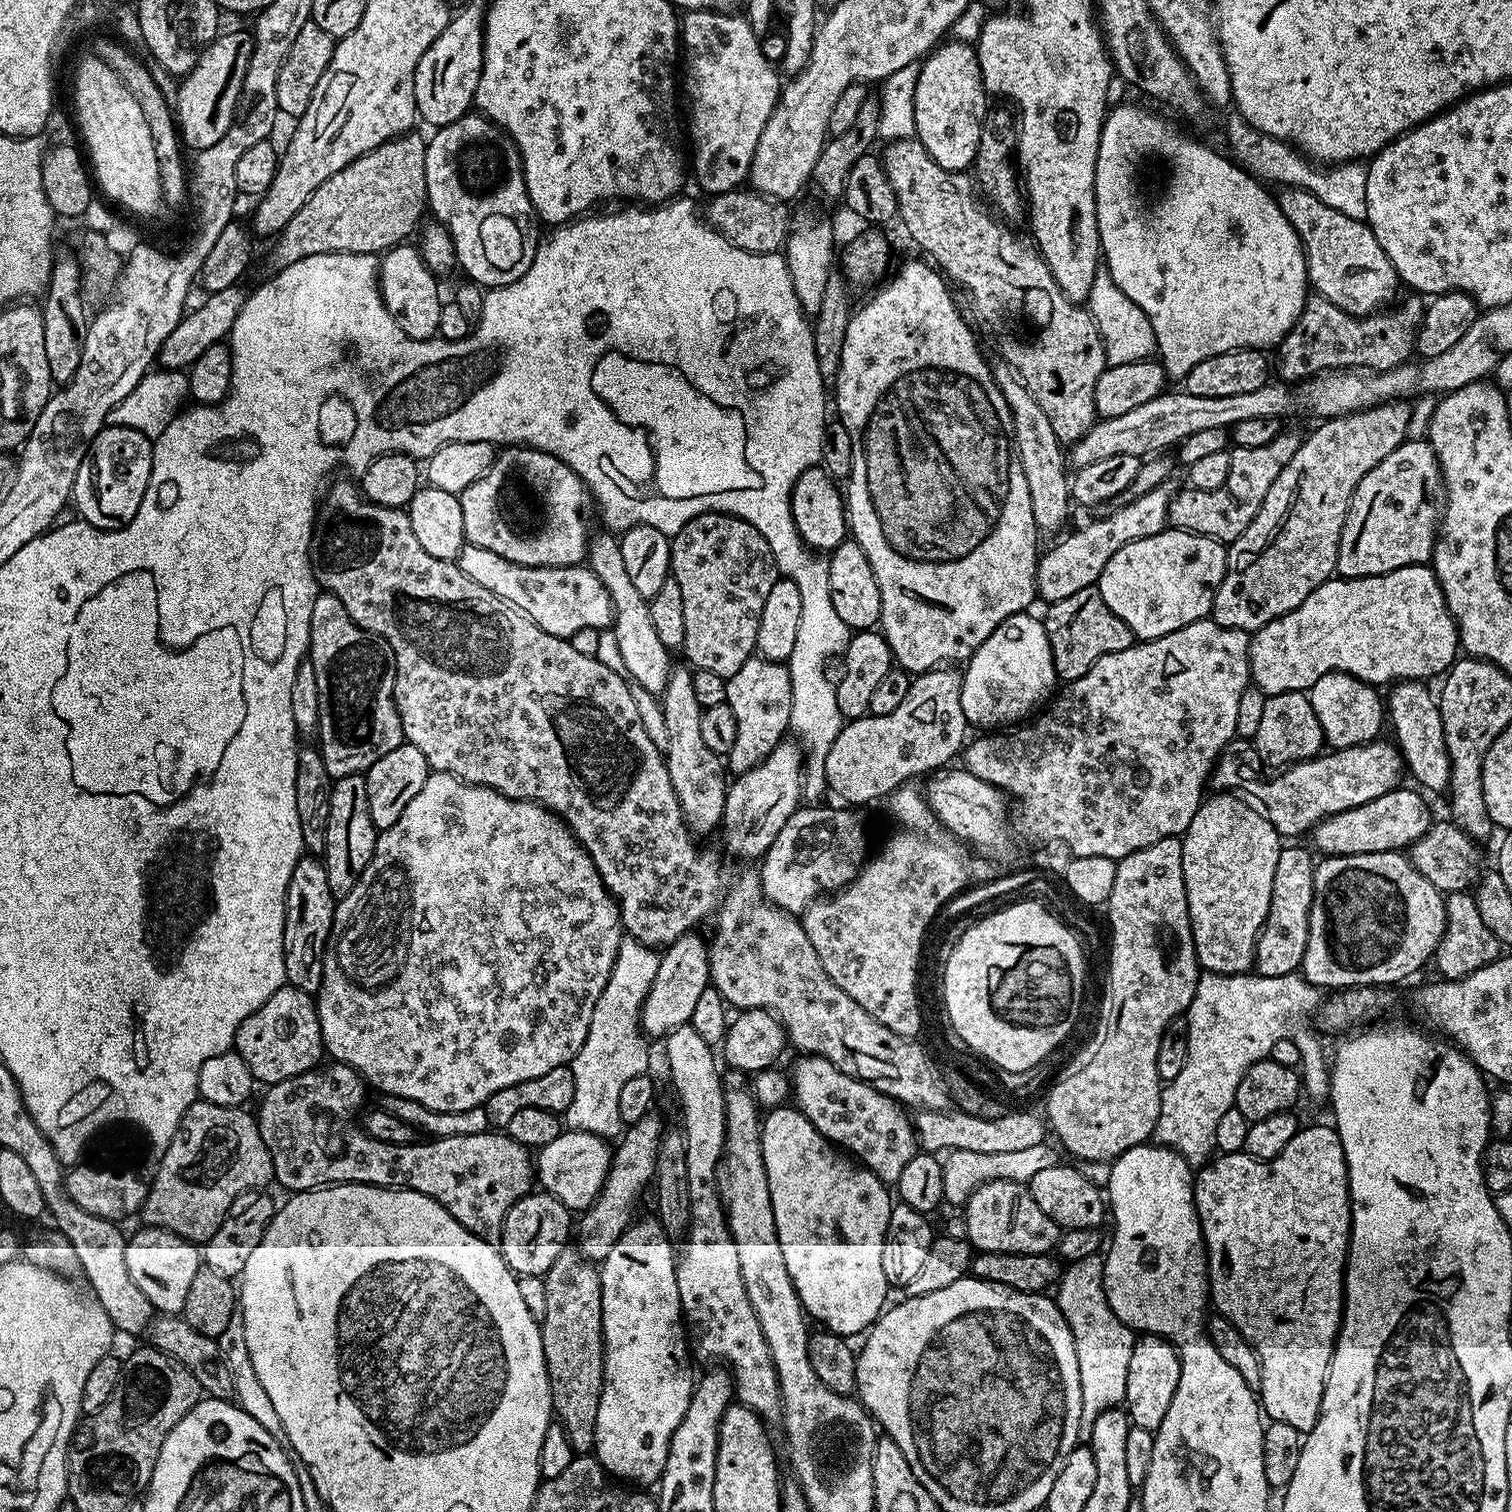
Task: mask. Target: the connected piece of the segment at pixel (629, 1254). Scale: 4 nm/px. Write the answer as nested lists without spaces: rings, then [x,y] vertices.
[[[637,1219],[618,1238],[614,1250],[599,1265],[604,1331],[604,1385],[598,1402],[598,1426],[594,1455],[613,1477],[633,1480],[633,1485],[655,1485],[666,1466],[668,1443],[690,1406],[694,1375],[688,1365],[690,1345],[678,1298],[677,1253],[659,1219]]]

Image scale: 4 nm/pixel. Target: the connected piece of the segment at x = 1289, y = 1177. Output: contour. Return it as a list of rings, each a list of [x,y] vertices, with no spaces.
[[[1312,1124],[1301,1127],[1300,1131],[1290,1138],[1286,1150],[1273,1160],[1255,1160],[1247,1152],[1229,1152],[1209,1159],[1195,1173],[1196,1213],[1200,1219],[1200,1229],[1204,1235],[1204,1251],[1208,1254],[1208,1291],[1211,1303],[1216,1304],[1215,1311],[1225,1316],[1252,1343],[1258,1354],[1262,1370],[1262,1386],[1258,1393],[1262,1412],[1269,1421],[1281,1420],[1301,1434],[1307,1434],[1318,1422],[1320,1403],[1324,1393],[1324,1383],[1328,1377],[1328,1367],[1332,1351],[1336,1345],[1336,1336],[1340,1333],[1340,1319],[1344,1317],[1344,1267],[1348,1261],[1348,1239],[1352,1229],[1352,1203],[1348,1197],[1348,1167],[1335,1127],[1324,1124]]]

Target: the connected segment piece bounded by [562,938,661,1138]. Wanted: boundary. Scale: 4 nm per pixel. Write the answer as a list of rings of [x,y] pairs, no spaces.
[[[631,938],[621,939],[606,990],[602,990],[598,1006],[594,1006],[586,1042],[570,1065],[576,1089],[574,1102],[570,1102],[562,1120],[571,1131],[589,1132],[605,1138],[621,1135],[618,1098],[621,1097],[622,1086],[630,1082],[630,1078],[638,1078],[649,1071],[649,1041],[640,1026],[640,1011],[658,974],[660,957],[661,953],[647,944]]]

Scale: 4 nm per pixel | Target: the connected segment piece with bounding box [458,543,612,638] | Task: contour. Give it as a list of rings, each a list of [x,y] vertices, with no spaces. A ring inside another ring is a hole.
[[[465,543],[460,551],[458,563],[466,578],[478,582],[478,586],[490,590],[490,594],[498,594],[498,598],[525,612],[535,624],[546,630],[546,634],[570,638],[578,634],[578,630],[604,630],[611,625],[610,594],[606,594],[606,586],[598,582],[587,566],[522,566],[518,562],[510,562],[510,558],[502,558],[502,554],[494,554],[494,550],[482,550],[482,546],[470,543]]]

